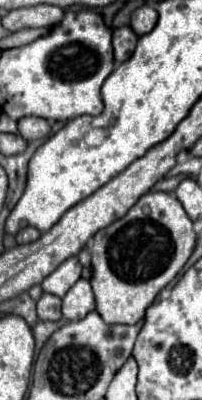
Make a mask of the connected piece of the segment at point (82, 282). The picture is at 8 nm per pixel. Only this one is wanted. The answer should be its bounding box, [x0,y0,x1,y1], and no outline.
[63,278,95,320]

